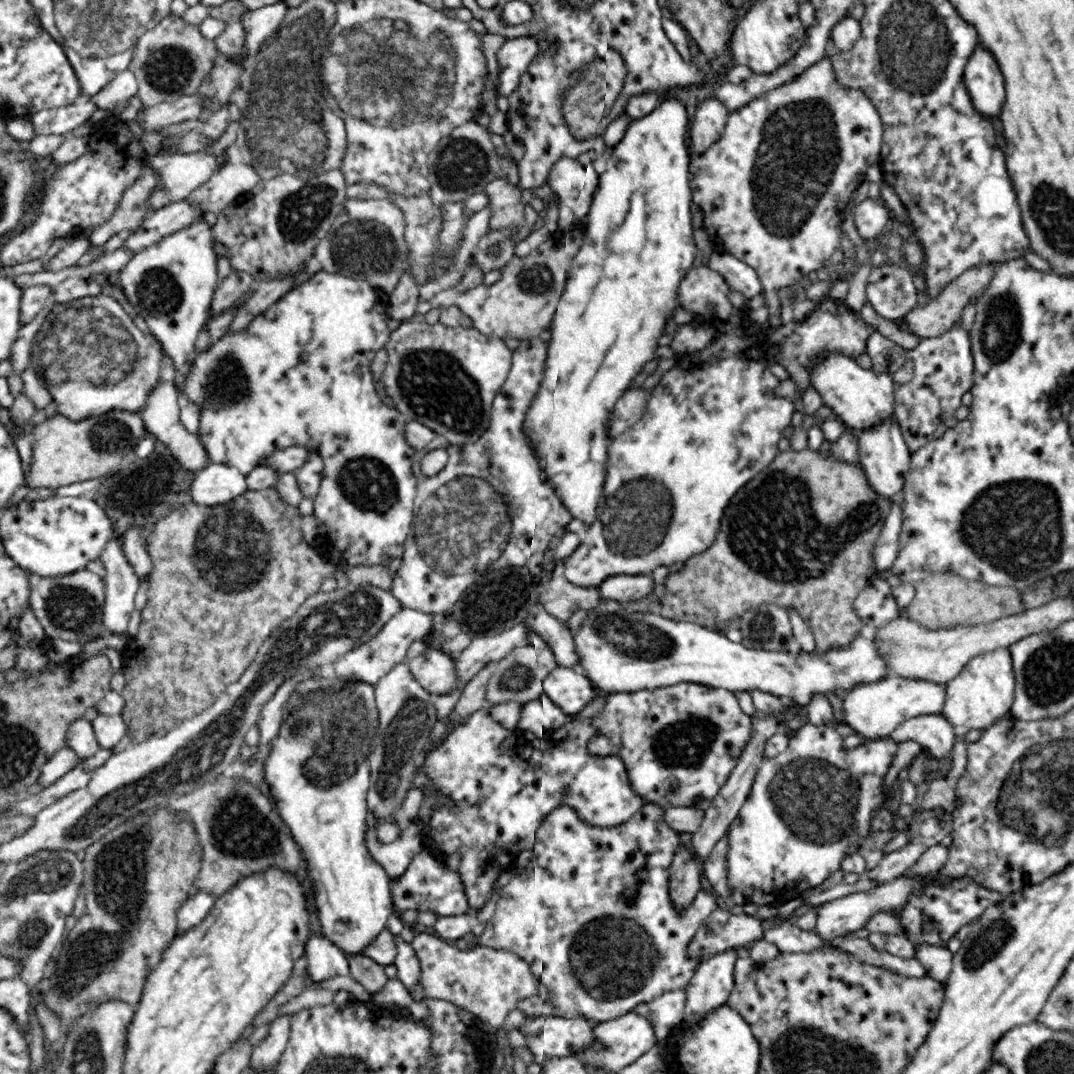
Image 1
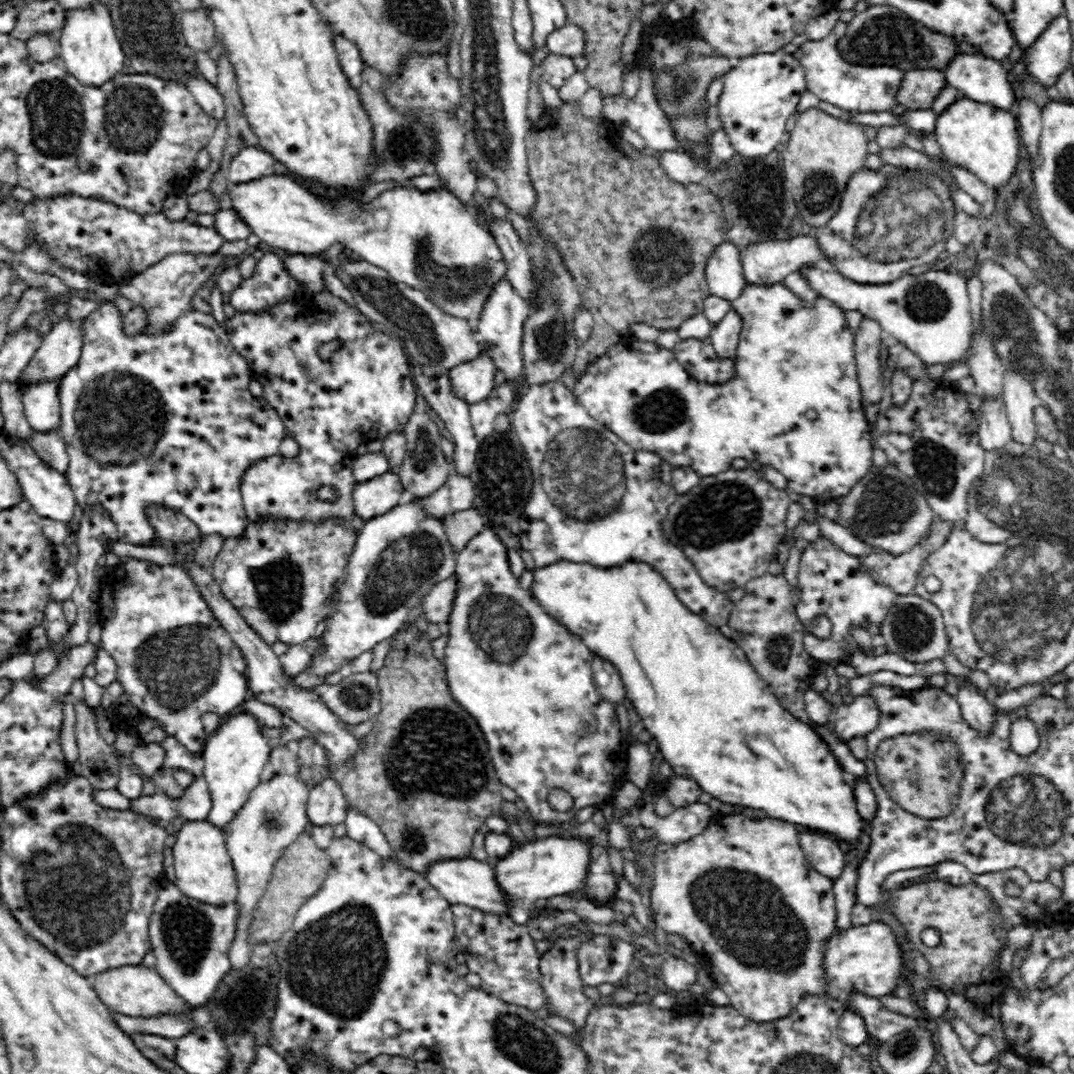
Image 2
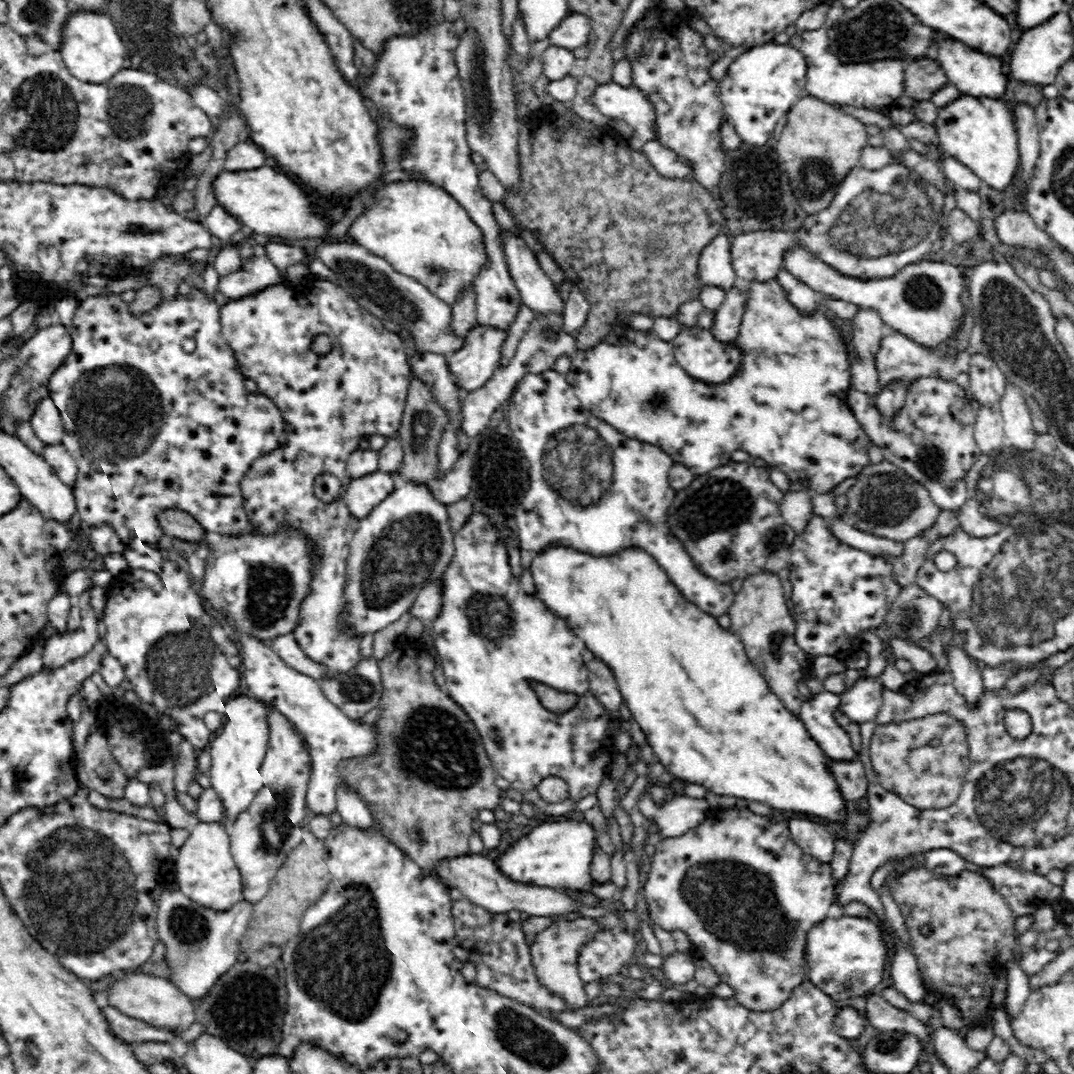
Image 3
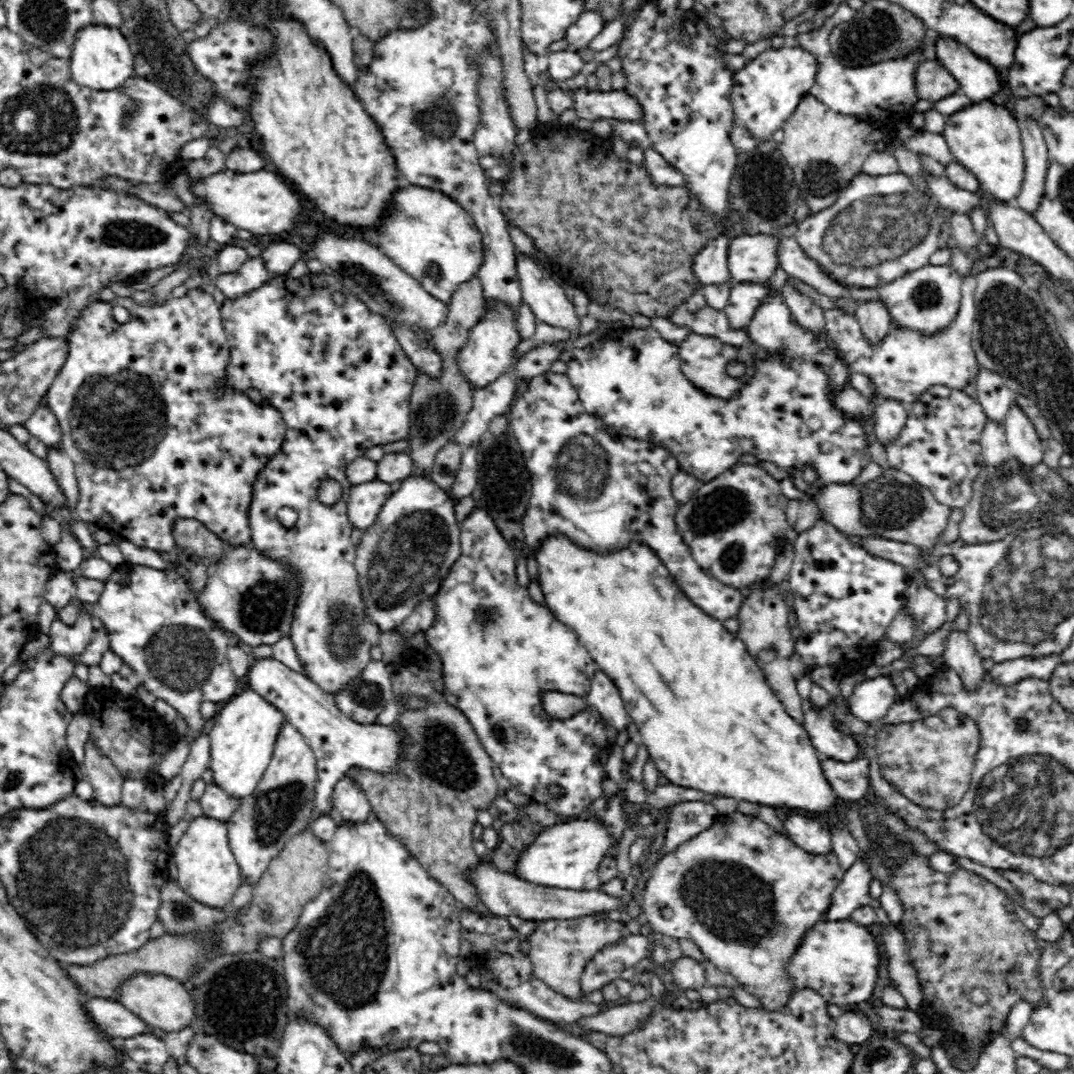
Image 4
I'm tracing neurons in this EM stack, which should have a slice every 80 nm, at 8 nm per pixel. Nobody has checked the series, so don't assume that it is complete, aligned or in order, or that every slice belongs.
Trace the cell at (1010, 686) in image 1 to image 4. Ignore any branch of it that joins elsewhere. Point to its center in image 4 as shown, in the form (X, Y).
(208, 872)

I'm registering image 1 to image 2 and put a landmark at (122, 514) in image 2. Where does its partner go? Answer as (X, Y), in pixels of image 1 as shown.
(696, 915)

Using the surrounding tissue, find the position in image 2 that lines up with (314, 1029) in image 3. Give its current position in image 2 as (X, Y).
(310, 1023)

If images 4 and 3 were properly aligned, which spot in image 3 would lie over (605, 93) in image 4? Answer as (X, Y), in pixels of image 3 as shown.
(601, 87)

